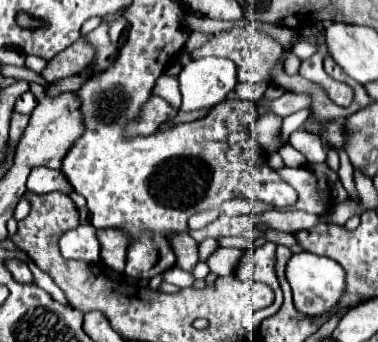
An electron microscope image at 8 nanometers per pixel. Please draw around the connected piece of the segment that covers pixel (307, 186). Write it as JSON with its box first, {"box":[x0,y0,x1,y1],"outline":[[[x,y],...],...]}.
{"box":[279,167,329,215],"outline":[[[283,167],[279,175],[285,183],[289,183],[297,191],[297,201],[285,209],[301,209],[313,215],[325,215],[329,205],[317,195],[317,177],[309,167]]]}

